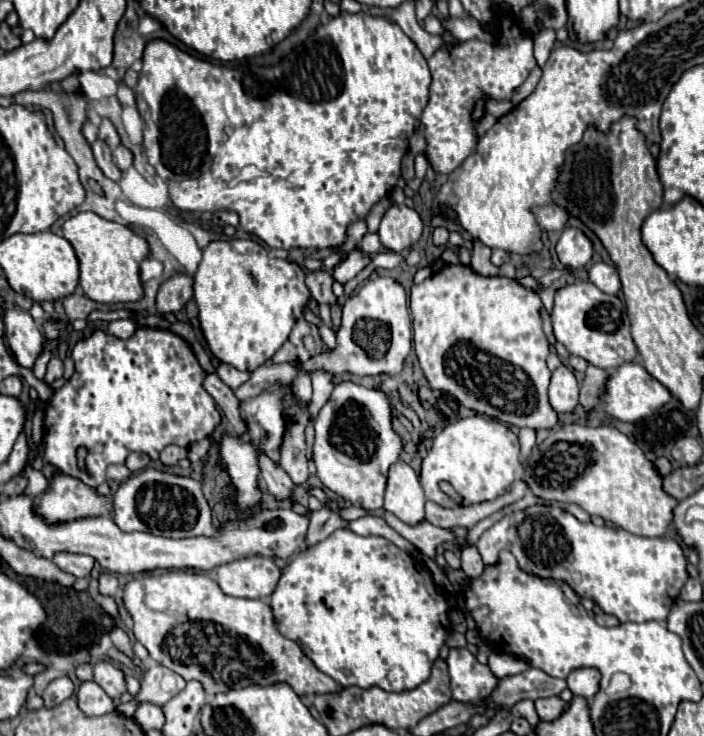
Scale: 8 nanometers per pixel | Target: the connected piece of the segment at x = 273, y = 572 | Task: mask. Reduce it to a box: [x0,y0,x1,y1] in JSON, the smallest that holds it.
[216,557,282,599]

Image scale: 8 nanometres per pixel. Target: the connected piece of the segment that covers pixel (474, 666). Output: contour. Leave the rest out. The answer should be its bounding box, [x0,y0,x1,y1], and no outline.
[446,647,500,705]

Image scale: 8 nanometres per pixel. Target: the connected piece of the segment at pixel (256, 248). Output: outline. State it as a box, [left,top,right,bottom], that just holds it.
[194,239,310,373]

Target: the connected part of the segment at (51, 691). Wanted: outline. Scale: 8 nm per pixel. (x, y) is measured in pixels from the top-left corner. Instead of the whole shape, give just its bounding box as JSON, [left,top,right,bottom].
[42,675,74,707]

